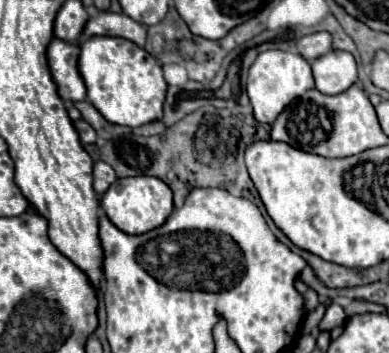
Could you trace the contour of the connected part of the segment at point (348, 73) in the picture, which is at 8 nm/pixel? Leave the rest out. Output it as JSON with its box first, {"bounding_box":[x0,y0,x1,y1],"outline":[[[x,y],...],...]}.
{"bounding_box":[311,50,357,94],"outline":[[[331,50],[311,64],[315,88],[323,94],[341,94],[357,82],[355,58],[343,50]]]}

